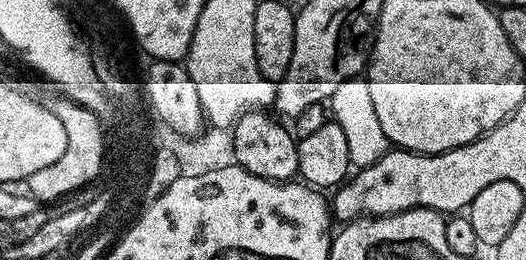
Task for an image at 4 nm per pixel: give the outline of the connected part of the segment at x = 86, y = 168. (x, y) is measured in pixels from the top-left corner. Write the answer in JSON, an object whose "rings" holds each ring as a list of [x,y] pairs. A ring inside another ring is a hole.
{"rings":[[[73,98],[49,100],[48,106],[64,125],[64,133],[68,133],[68,145],[64,149],[64,157],[44,169],[36,169],[36,173],[29,175],[24,181],[25,190],[31,199],[42,203],[54,203],[73,191],[85,188],[89,184],[89,177],[97,171],[99,160],[99,138],[104,134],[103,120],[91,111],[82,115],[82,110],[74,111]]]}

